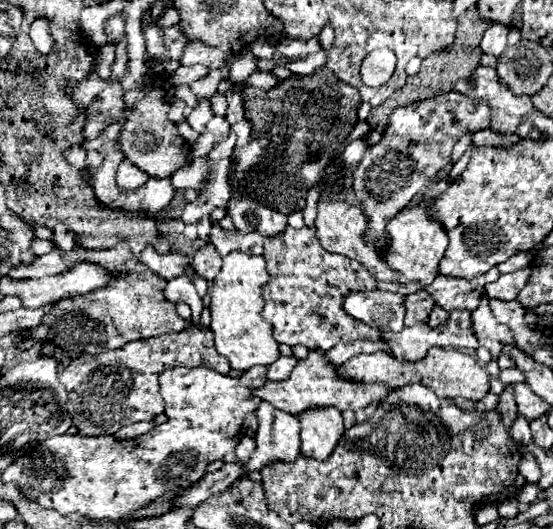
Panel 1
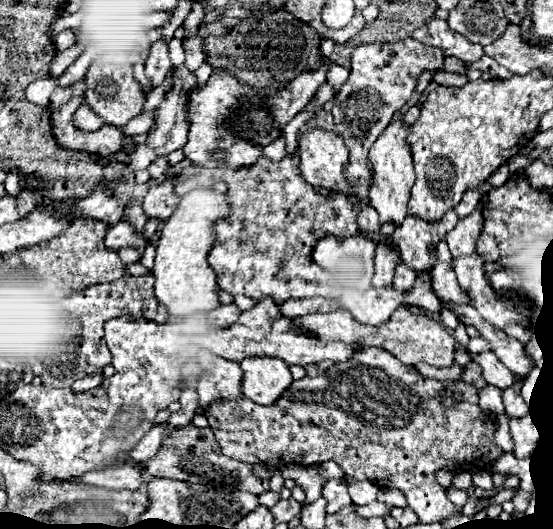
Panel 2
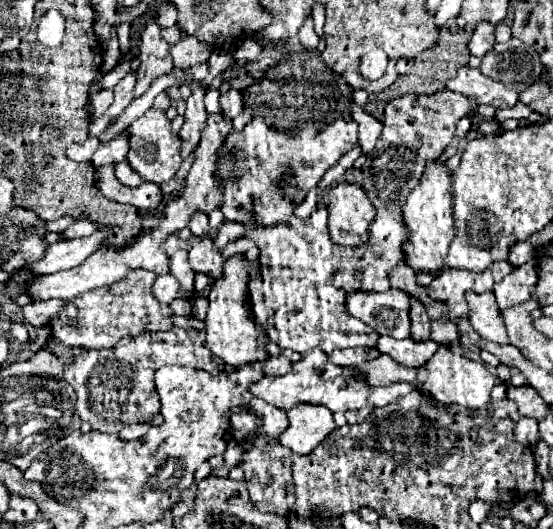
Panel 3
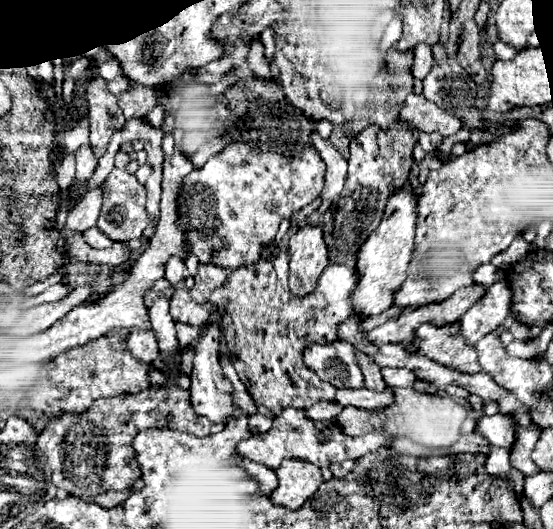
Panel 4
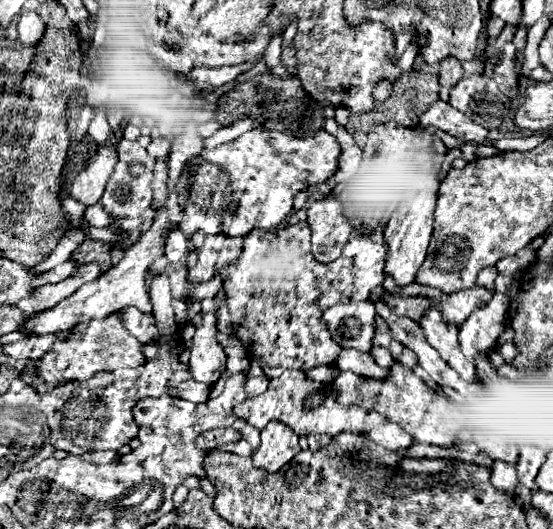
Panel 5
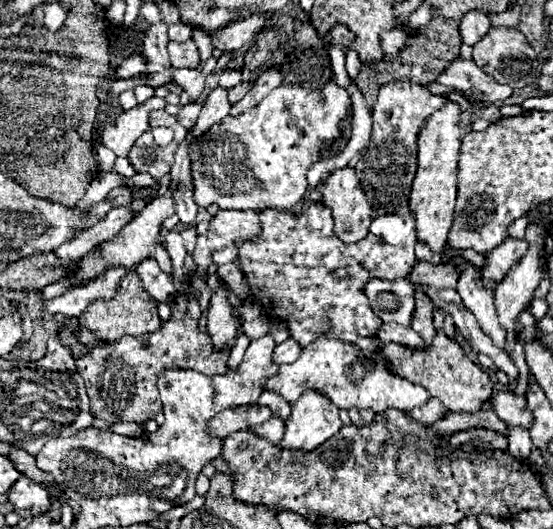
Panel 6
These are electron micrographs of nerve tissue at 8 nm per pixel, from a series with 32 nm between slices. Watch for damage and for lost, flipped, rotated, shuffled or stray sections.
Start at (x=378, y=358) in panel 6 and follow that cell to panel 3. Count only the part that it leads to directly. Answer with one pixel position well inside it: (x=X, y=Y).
(x=314, y=380)

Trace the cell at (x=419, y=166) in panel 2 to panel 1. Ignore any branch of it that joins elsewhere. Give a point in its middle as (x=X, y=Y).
(x=506, y=207)

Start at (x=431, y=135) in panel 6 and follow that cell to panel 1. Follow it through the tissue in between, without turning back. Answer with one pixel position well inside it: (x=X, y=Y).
(x=416, y=243)

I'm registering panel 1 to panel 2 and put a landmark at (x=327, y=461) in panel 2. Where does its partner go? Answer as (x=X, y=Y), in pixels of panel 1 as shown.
(x=369, y=513)

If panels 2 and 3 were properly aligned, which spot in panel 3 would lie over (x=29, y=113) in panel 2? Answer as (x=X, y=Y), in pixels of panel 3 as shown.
(x=72, y=172)

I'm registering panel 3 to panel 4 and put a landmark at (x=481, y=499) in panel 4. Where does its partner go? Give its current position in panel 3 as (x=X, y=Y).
(x=504, y=462)

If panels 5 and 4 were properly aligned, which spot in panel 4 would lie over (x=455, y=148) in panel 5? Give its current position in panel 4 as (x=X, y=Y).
(x=431, y=147)

